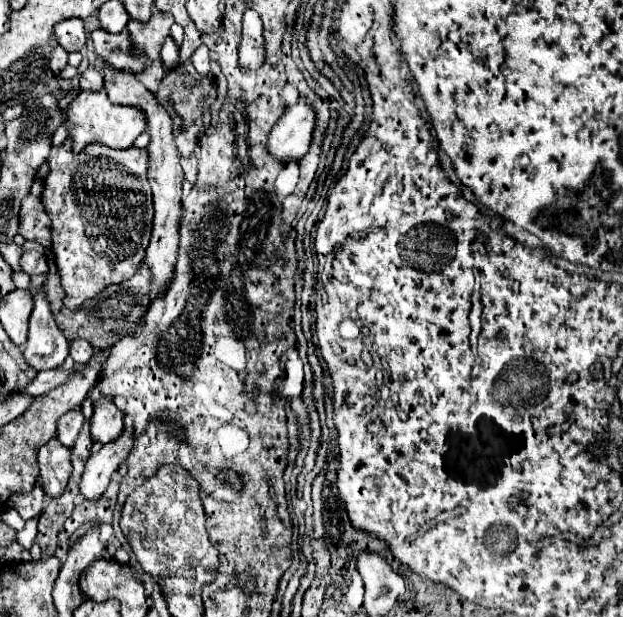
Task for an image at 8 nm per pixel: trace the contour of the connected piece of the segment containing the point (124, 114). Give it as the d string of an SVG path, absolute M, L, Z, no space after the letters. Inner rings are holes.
M81 91L69 105L67 127L69 127L69 135L73 135L73 151L81 151L87 143L93 143L93 141L105 143L111 149L127 149L133 145L137 135L145 131L145 115L141 115L137 107L121 107L121 105L109 103L109 97L105 93ZM77 127L93 127L93 129L79 131Z

